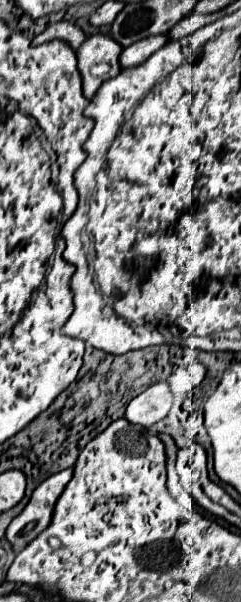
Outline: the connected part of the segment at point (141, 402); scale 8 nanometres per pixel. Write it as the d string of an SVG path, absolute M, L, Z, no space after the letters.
M157 382L149 386L143 394L139 394L133 402L129 402L125 418L133 424L151 426L163 420L173 406L173 394L165 382Z

